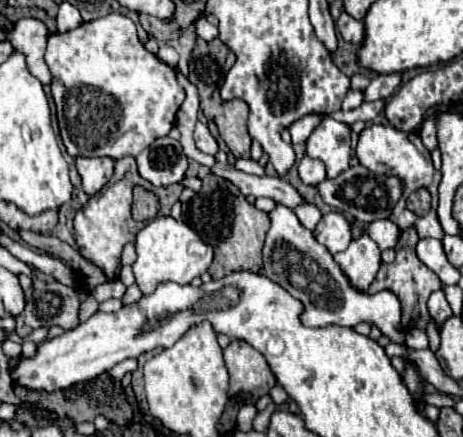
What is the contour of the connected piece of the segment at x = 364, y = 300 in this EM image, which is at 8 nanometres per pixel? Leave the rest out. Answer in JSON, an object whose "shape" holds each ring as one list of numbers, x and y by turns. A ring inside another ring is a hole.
{"shape":[[277,207,269,213,269,217,271,229,263,247,263,275,281,285,285,291,289,291,295,299,303,303,301,317,337,317,339,327,353,327,359,321,375,323,381,333,387,335,391,341,405,341,399,323,399,299,395,299,391,291,381,291,373,297,355,291,347,283,347,277,339,271,339,265,333,261,331,253,317,241,313,243,313,233,299,223,299,219,289,207]]}

